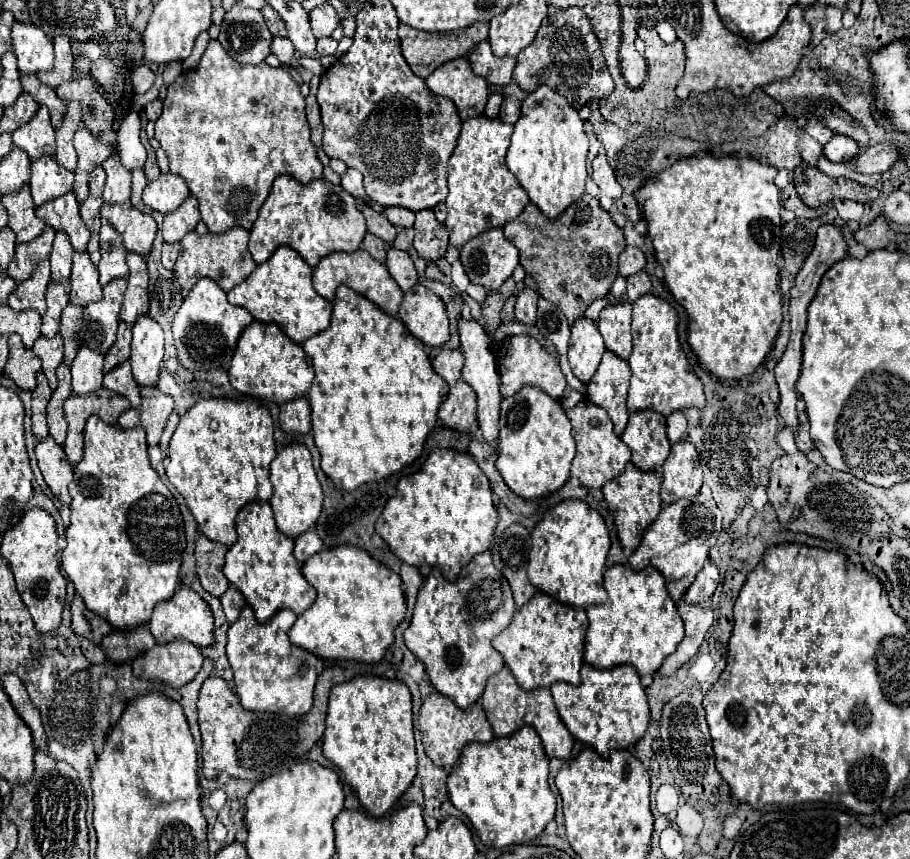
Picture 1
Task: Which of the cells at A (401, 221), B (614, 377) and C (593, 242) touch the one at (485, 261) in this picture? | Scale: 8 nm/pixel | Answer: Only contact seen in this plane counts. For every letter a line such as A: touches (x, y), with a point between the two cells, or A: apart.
A: apart
B: apart
C: touches (511, 243)

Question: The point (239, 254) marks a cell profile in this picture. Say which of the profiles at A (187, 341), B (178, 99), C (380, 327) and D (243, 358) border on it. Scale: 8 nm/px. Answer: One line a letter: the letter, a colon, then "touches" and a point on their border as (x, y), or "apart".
A: touches (213, 281)
B: touches (229, 229)
C: apart
D: apart

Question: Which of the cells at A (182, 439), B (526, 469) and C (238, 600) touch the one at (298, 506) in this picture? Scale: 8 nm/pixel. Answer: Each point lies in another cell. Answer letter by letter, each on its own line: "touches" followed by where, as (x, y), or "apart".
A: touches (269, 475)
B: apart
C: apart

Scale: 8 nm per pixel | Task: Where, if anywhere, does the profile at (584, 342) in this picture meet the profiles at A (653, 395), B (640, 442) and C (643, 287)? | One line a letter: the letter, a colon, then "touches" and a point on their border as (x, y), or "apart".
A: apart
B: apart
C: apart

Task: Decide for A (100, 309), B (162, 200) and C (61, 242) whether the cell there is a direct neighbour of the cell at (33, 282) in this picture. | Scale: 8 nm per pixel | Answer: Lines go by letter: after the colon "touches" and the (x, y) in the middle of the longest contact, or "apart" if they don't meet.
A: apart
B: apart
C: touches (50, 268)

